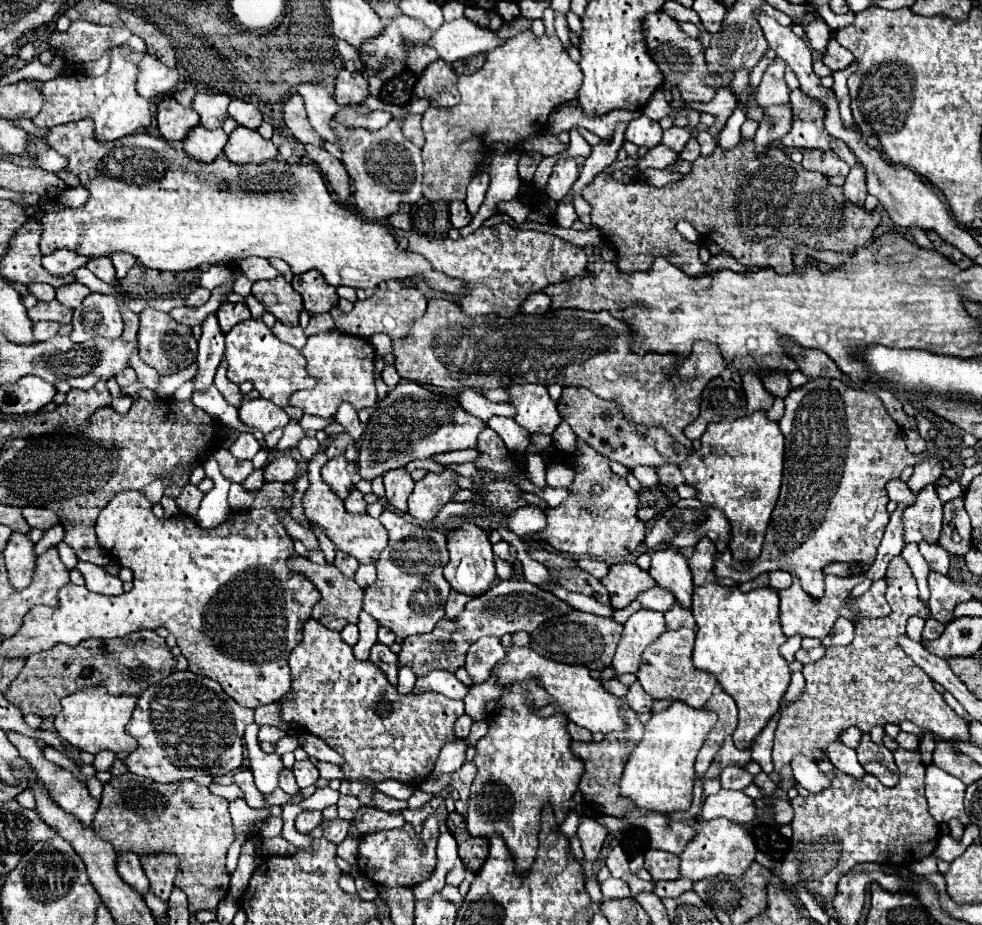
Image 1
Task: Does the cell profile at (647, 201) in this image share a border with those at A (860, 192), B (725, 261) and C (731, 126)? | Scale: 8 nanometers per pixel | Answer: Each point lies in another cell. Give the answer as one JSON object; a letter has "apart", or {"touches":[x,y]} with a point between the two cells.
{"A":{"touches":[849,200]},"B":{"touches":[735,258]},"C":{"touches":[728,149]}}

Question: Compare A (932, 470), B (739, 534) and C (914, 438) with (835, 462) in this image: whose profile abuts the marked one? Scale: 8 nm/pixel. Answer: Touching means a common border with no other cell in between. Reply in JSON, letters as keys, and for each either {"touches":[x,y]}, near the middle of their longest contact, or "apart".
{"A":{"touches":[923,460]},"B":{"touches":[779,488]},"C":{"touches":[907,448]}}

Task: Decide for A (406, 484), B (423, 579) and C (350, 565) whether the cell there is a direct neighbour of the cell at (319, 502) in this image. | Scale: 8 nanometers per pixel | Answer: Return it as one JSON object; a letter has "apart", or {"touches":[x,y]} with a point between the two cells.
{"A":"apart","B":{"touches":[387,537]},"C":{"touches":[349,554]}}

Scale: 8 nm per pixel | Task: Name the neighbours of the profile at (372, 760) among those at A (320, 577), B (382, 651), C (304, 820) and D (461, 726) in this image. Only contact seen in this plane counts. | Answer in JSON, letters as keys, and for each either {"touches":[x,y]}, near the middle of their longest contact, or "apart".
{"A":{"touches":[324,625]},"B":{"touches":[382,672]},"C":"apart","D":{"touches":[454,727]}}

